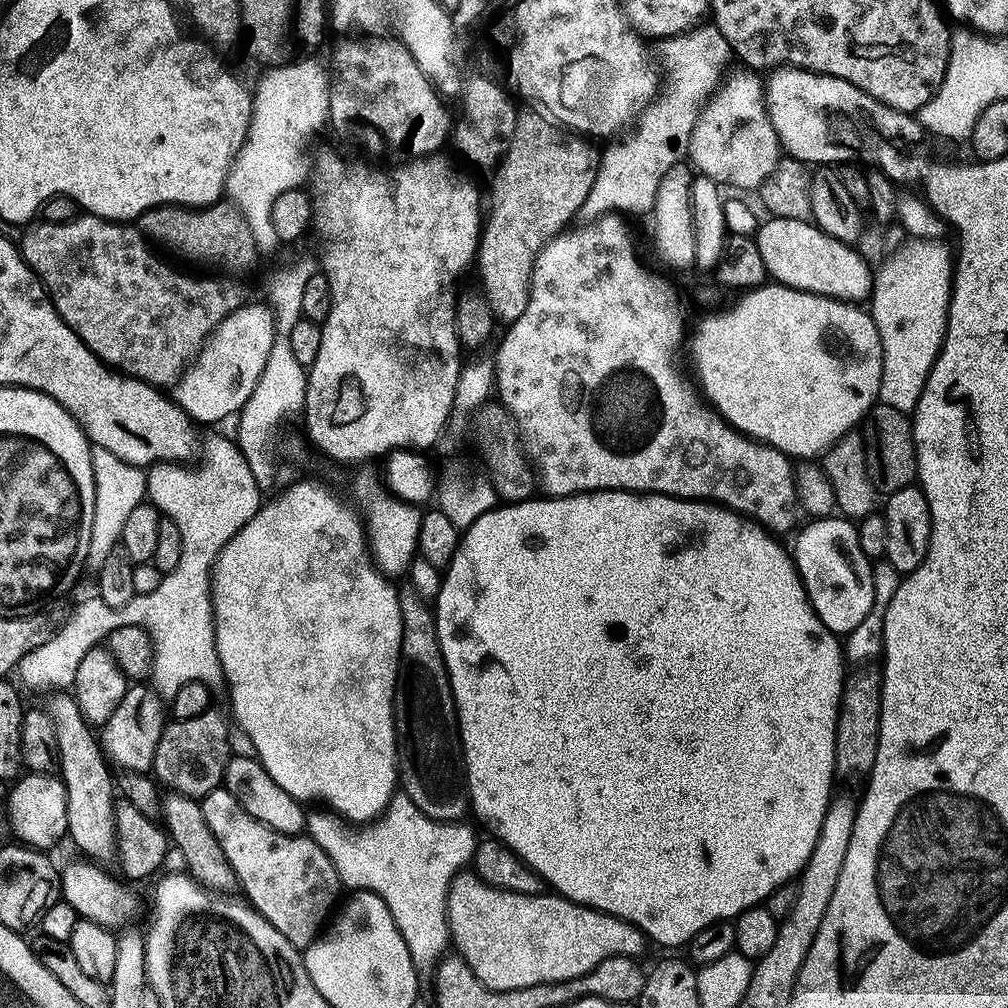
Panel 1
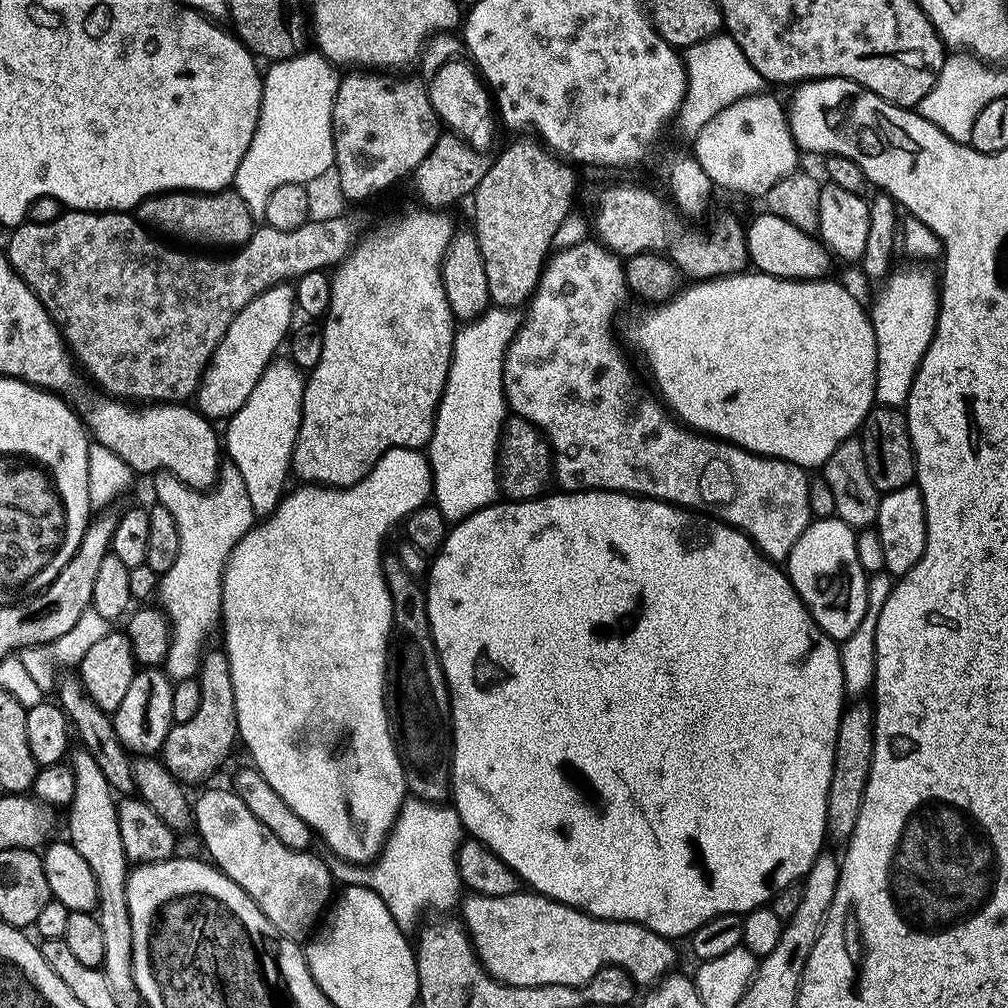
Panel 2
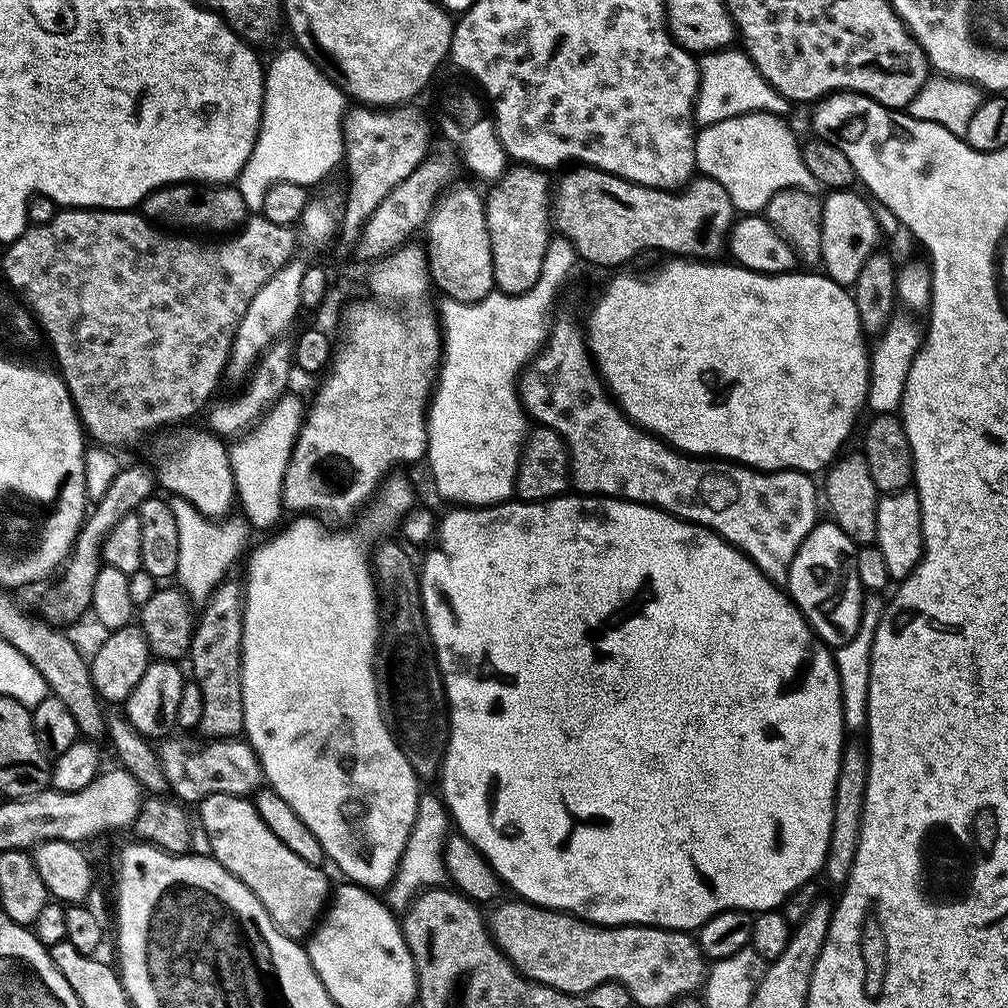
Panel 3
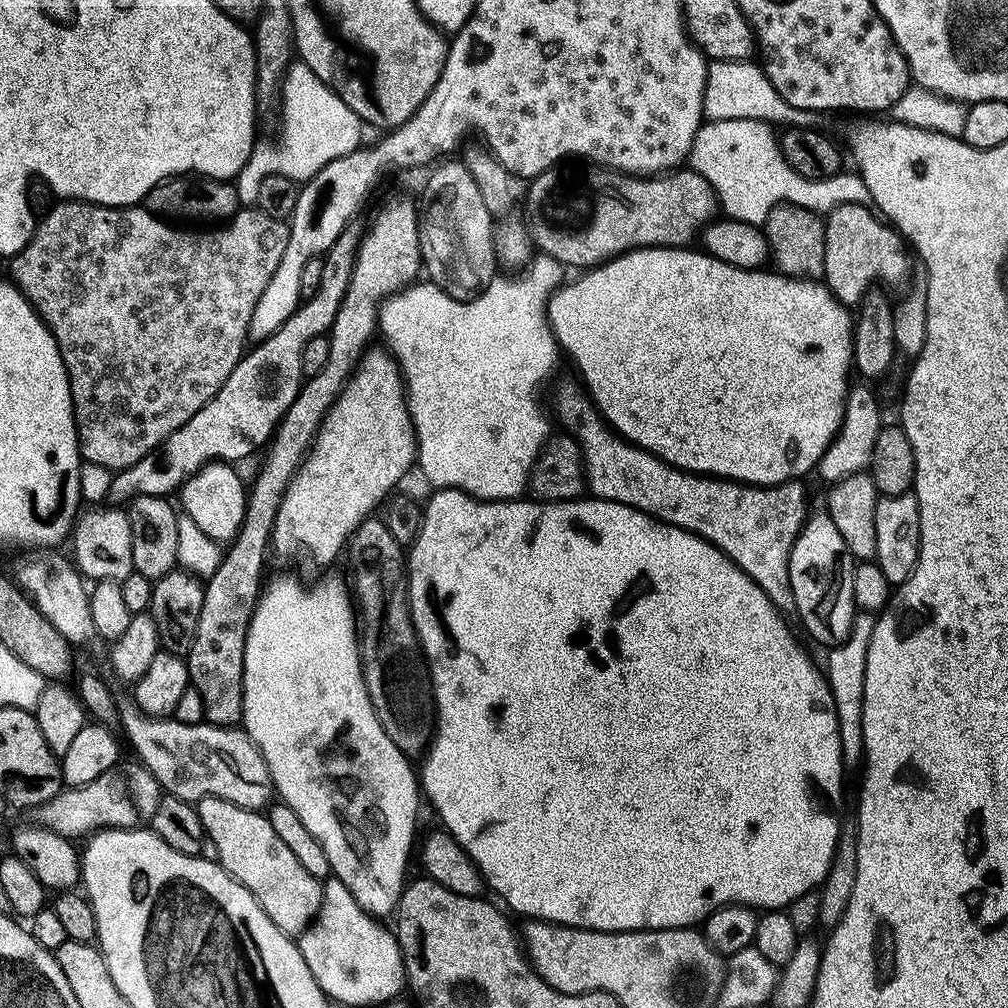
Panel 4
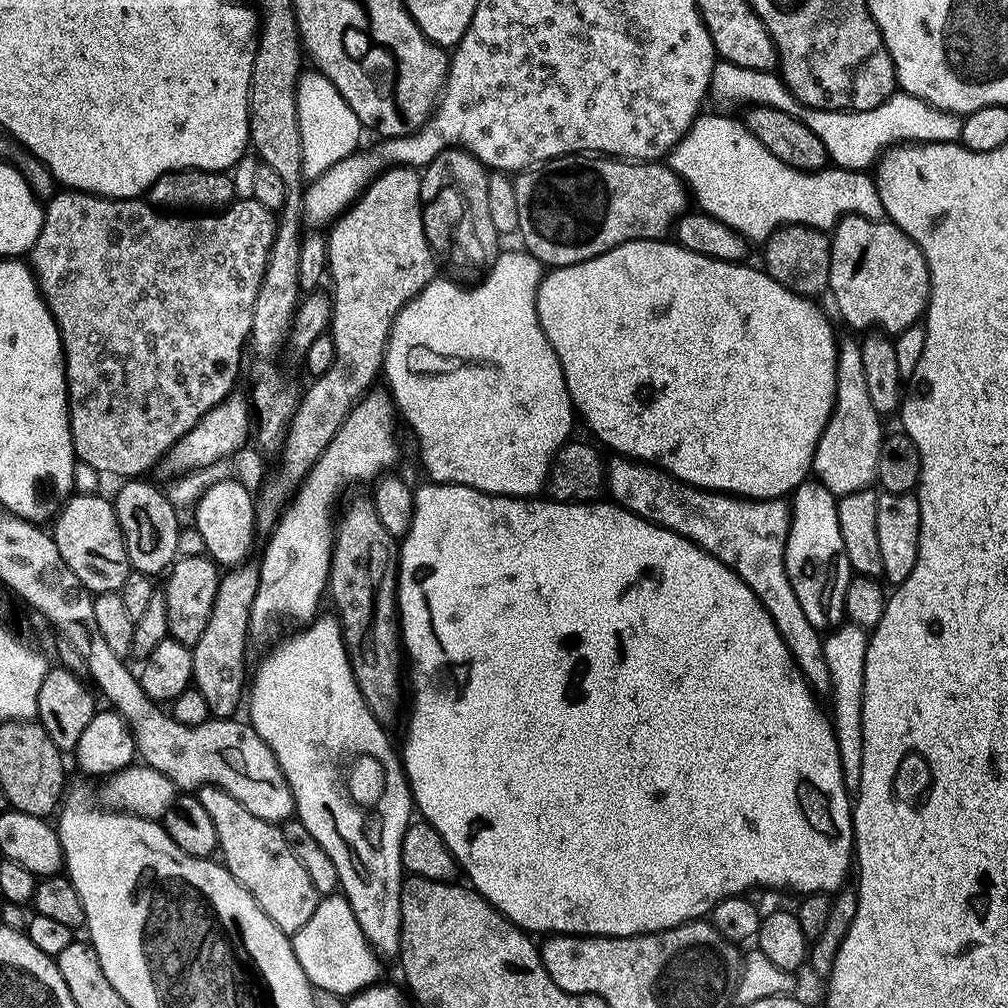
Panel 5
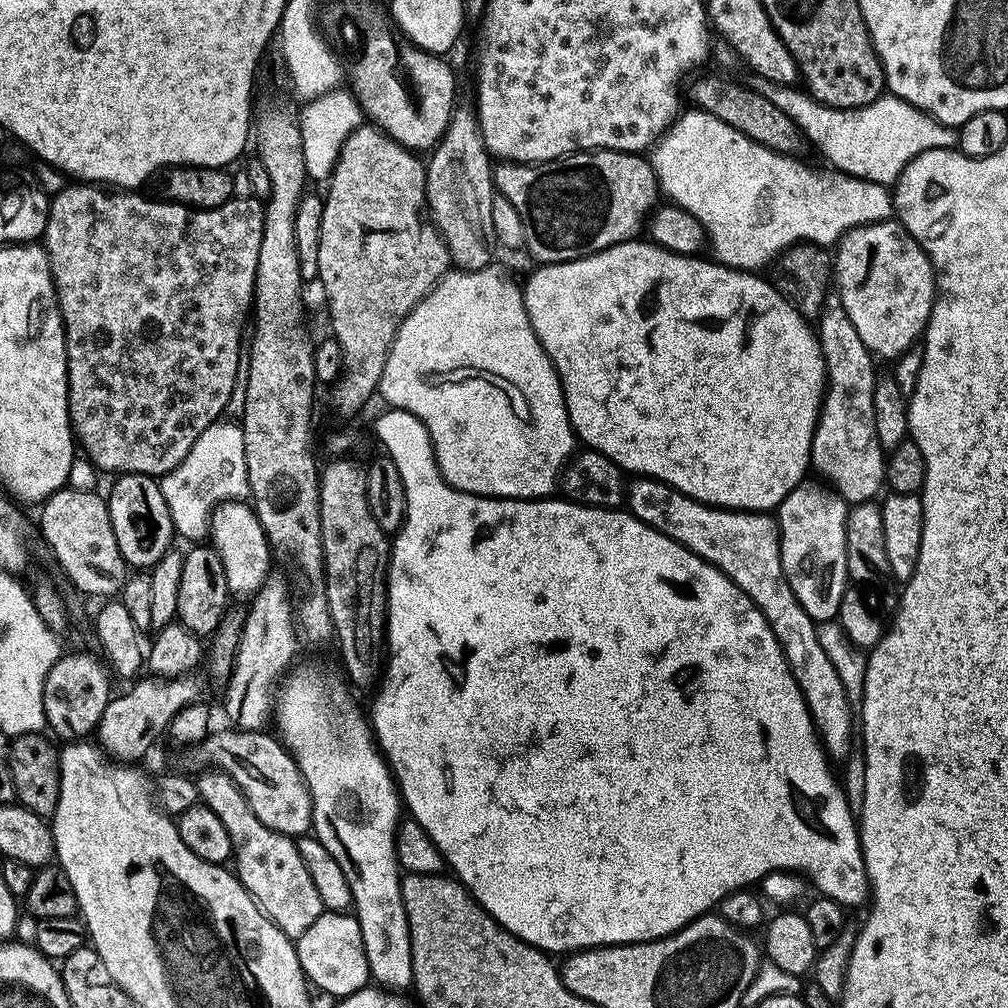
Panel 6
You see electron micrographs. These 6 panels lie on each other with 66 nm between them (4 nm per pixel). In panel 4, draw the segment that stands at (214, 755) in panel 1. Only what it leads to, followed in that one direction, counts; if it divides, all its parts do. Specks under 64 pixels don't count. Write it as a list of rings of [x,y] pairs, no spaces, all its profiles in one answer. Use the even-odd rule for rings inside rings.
[[[244,516],[235,540],[227,545],[220,557],[218,570],[207,577],[202,598],[202,614],[198,614],[198,630],[194,630],[194,646],[187,654],[190,687],[202,694],[204,718],[207,723],[223,728],[239,725],[244,719],[244,651],[256,603],[260,600],[264,563],[270,560],[270,541],[276,516]]]

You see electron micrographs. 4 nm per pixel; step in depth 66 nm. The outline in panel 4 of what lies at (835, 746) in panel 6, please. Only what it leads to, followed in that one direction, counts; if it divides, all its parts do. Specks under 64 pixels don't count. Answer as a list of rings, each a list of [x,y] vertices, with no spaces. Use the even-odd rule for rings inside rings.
[[[575,379],[568,380],[556,388],[556,416],[560,419],[559,427],[567,430],[580,443],[580,453],[584,456],[584,474],[586,488],[597,500],[617,500],[640,512],[645,512],[655,520],[685,528],[688,532],[709,540],[722,554],[732,559],[745,574],[774,602],[779,612],[795,613],[794,590],[790,586],[790,554],[804,522],[810,515],[808,492],[800,485],[799,479],[787,480],[785,484],[741,484],[735,480],[726,480],[715,476],[702,476],[694,472],[684,472],[667,464],[653,452],[629,444],[623,436],[616,435],[612,427],[596,408],[583,383]]]

